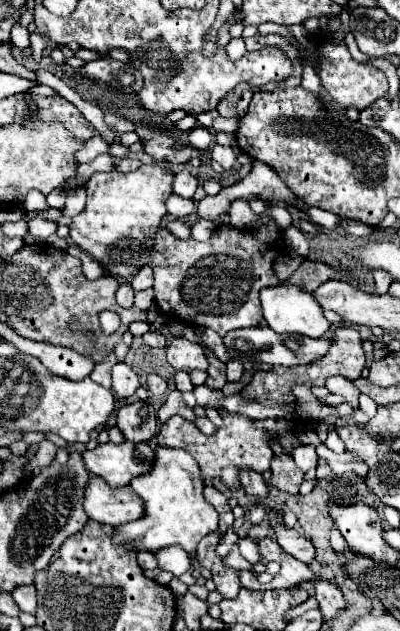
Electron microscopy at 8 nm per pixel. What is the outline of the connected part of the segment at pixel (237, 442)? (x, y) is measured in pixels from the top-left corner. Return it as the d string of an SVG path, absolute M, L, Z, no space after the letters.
M197 386L197 388L194 388L194 394L198 405L202 407L213 406L221 414L223 426L217 428L217 432L213 436L205 436L201 430L195 430L195 424L191 424L183 416L171 416L165 424L161 424L159 446L181 448L185 452L191 452L191 456L197 460L197 464L201 468L203 482L211 484L215 478L219 478L229 490L241 488L239 474L245 468L253 470L253 472L259 472L259 474L269 470L269 464L273 460L273 450L271 450L271 444L269 444L271 432L263 430L263 428L255 428L257 420L253 420L245 414L235 414L235 412L227 412L225 408L221 408L221 400L225 398L225 394L221 390L213 390L213 388L207 388L207 386Z

